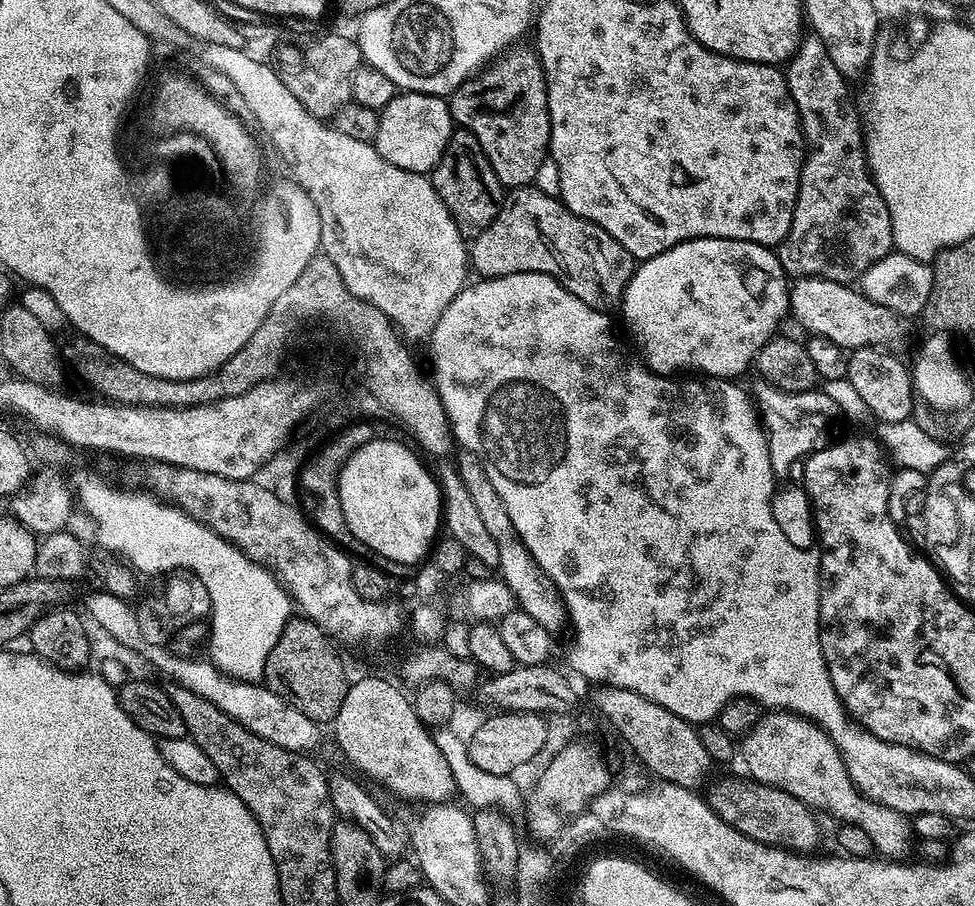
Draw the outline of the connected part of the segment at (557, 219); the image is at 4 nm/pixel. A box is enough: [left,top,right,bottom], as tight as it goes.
[470,186,634,310]

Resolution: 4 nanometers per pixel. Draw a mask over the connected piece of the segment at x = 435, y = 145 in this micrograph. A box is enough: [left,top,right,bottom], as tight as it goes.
[374,91,454,173]

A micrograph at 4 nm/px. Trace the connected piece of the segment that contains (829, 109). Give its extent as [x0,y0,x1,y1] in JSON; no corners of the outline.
[778,34,893,282]

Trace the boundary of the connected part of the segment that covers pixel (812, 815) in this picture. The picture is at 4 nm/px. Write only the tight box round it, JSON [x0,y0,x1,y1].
[706,774,817,854]

